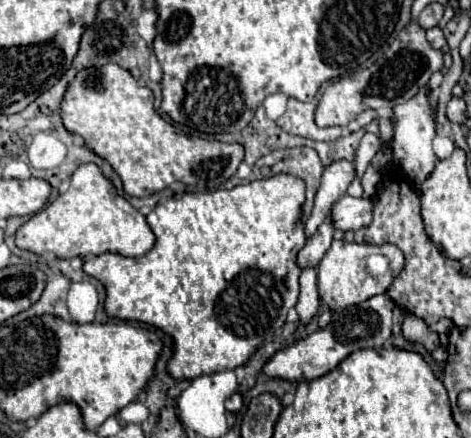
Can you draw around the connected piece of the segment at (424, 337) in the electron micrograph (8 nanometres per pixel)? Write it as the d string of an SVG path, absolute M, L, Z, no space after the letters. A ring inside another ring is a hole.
M406 313L404 315L404 321L402 321L402 333L408 341L414 341L414 343L422 343L428 351L434 351L436 347L440 347L440 335L436 331L432 331L422 319L418 319L416 315L412 313Z

